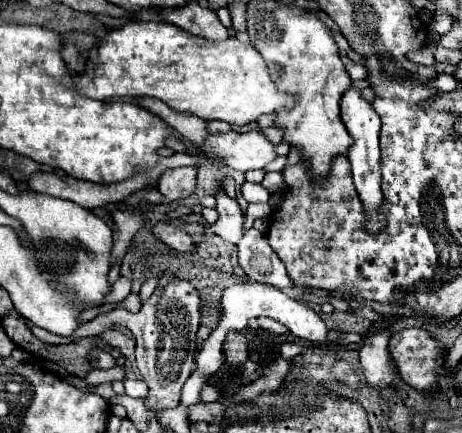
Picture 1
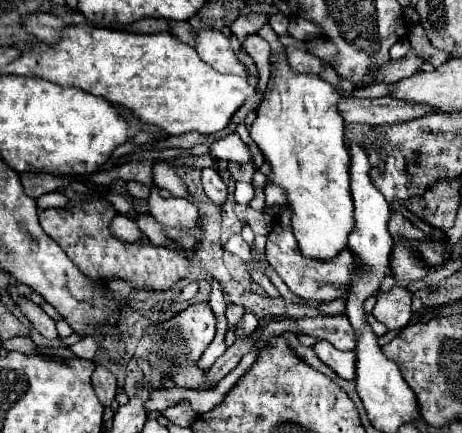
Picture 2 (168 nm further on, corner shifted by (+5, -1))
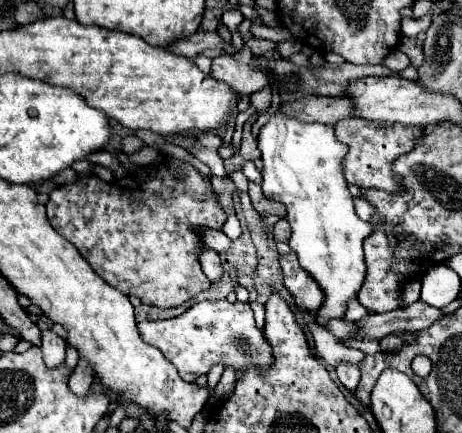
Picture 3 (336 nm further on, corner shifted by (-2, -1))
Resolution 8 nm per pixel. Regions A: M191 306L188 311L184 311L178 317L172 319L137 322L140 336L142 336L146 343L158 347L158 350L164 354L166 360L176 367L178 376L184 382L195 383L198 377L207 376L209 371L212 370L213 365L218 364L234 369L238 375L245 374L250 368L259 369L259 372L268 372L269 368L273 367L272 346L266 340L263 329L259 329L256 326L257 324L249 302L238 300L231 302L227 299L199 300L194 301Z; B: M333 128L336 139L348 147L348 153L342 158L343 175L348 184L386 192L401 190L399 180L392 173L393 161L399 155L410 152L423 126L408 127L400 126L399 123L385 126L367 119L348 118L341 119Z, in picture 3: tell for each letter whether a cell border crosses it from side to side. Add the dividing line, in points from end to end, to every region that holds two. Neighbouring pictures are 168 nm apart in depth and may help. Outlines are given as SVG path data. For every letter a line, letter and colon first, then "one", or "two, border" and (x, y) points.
A: one
B: one

